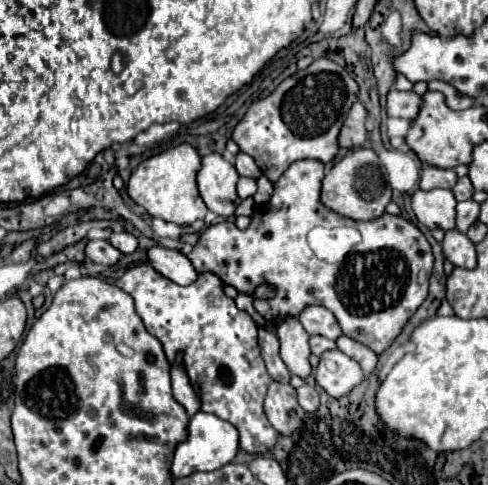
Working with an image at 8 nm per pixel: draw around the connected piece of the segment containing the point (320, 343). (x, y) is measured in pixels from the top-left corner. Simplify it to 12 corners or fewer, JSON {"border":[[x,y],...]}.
{"border":[[312,336],[310,346],[316,356],[320,356],[326,350],[334,350],[336,342]]}

